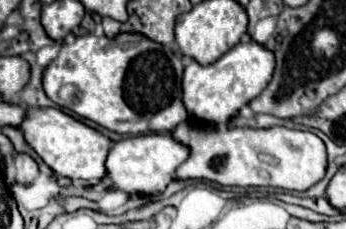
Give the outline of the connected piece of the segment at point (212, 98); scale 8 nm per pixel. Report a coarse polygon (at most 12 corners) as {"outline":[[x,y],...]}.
{"outline":[[242,40],[208,66],[188,62],[182,102],[228,122],[270,82],[274,54]]}

